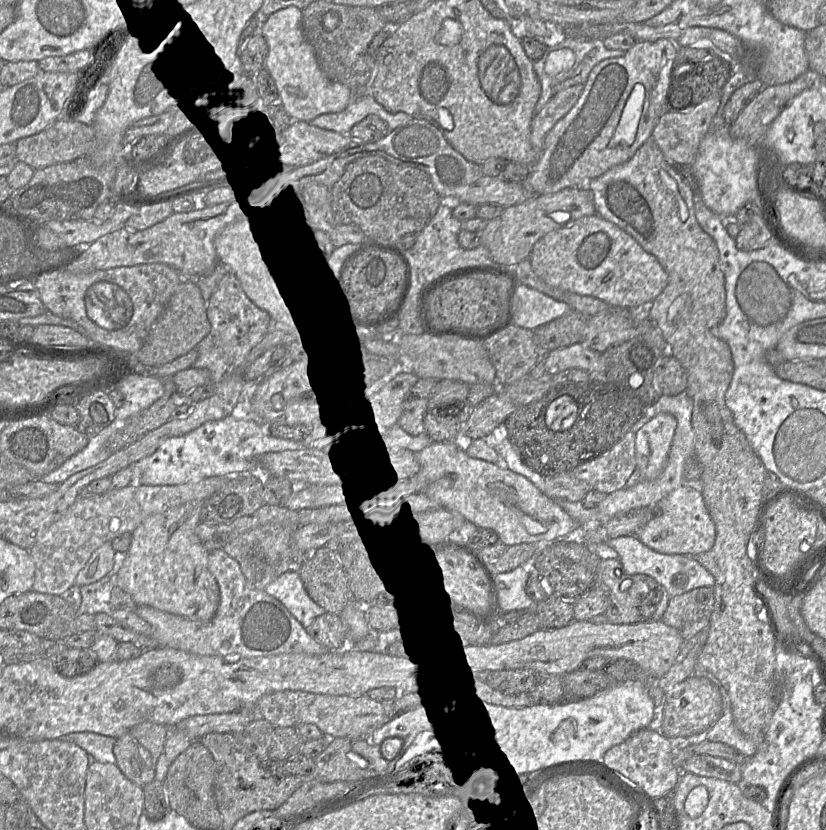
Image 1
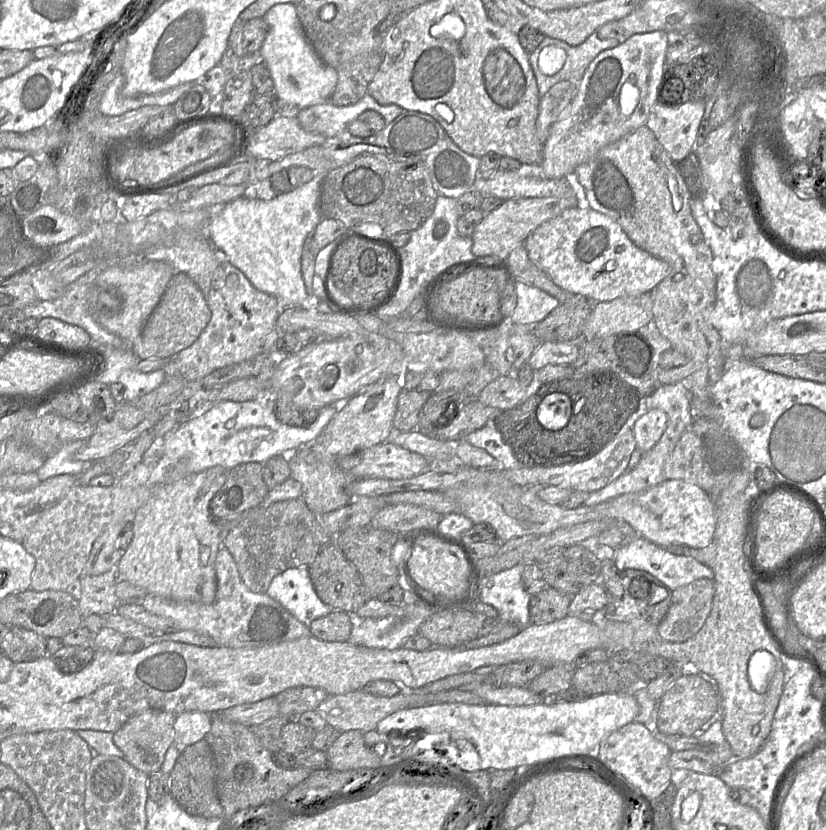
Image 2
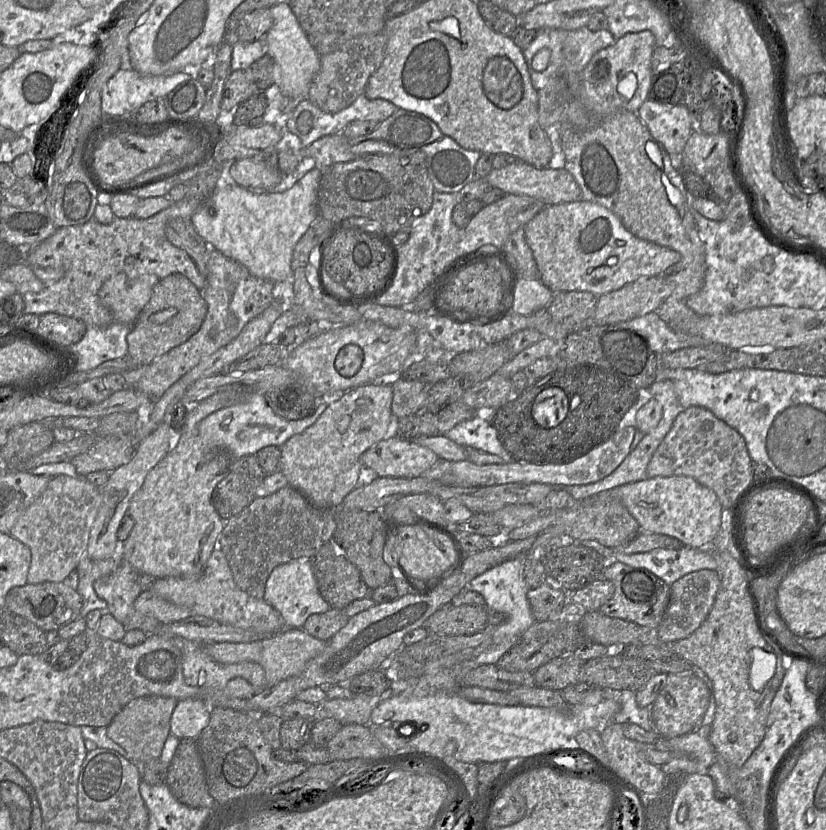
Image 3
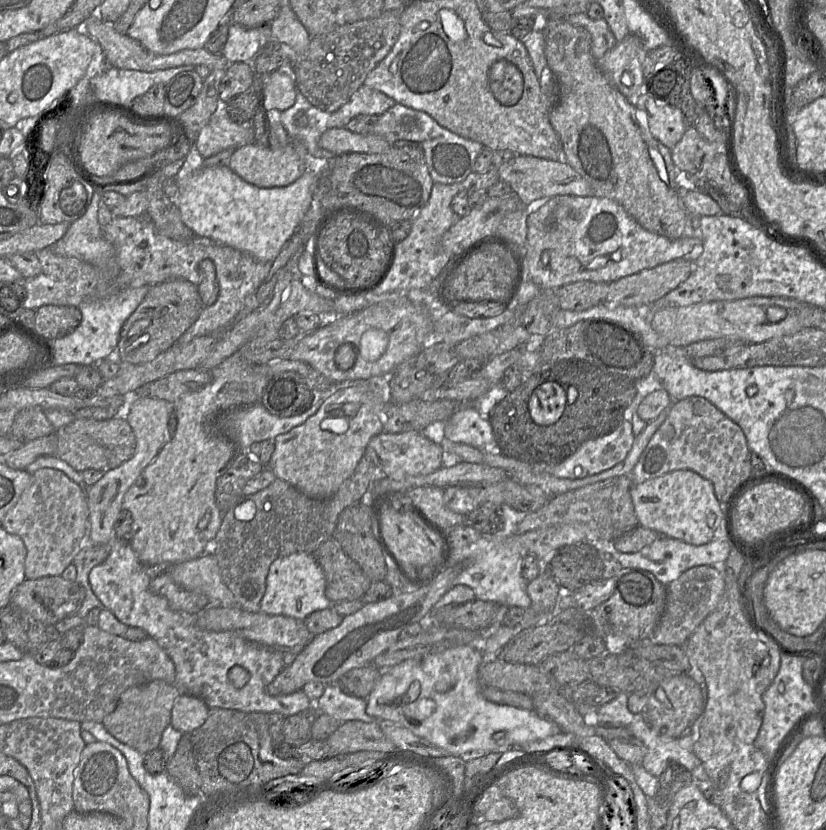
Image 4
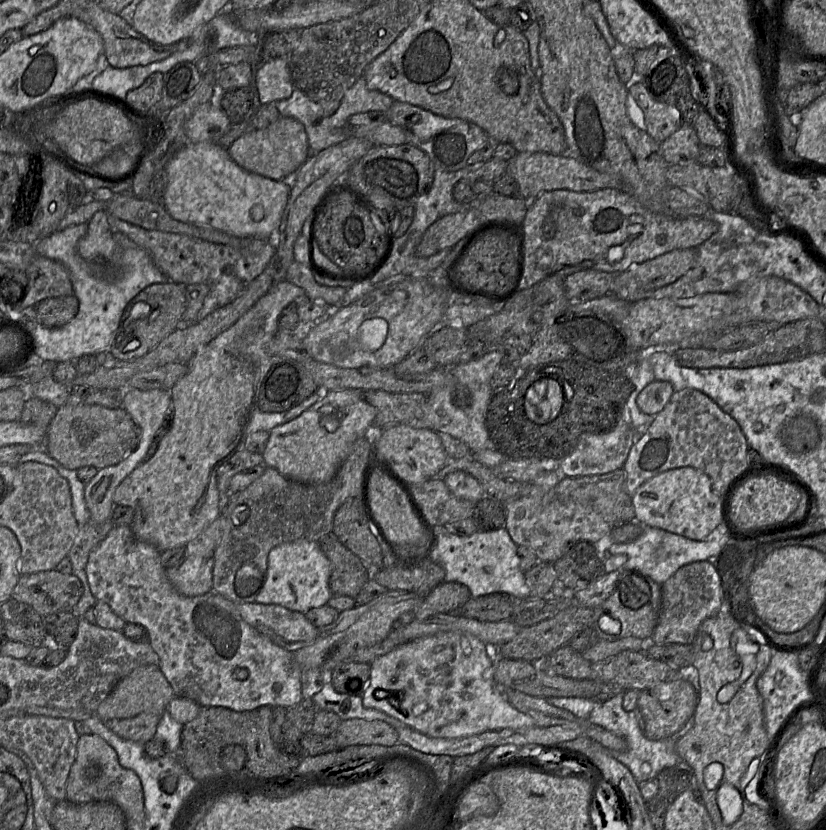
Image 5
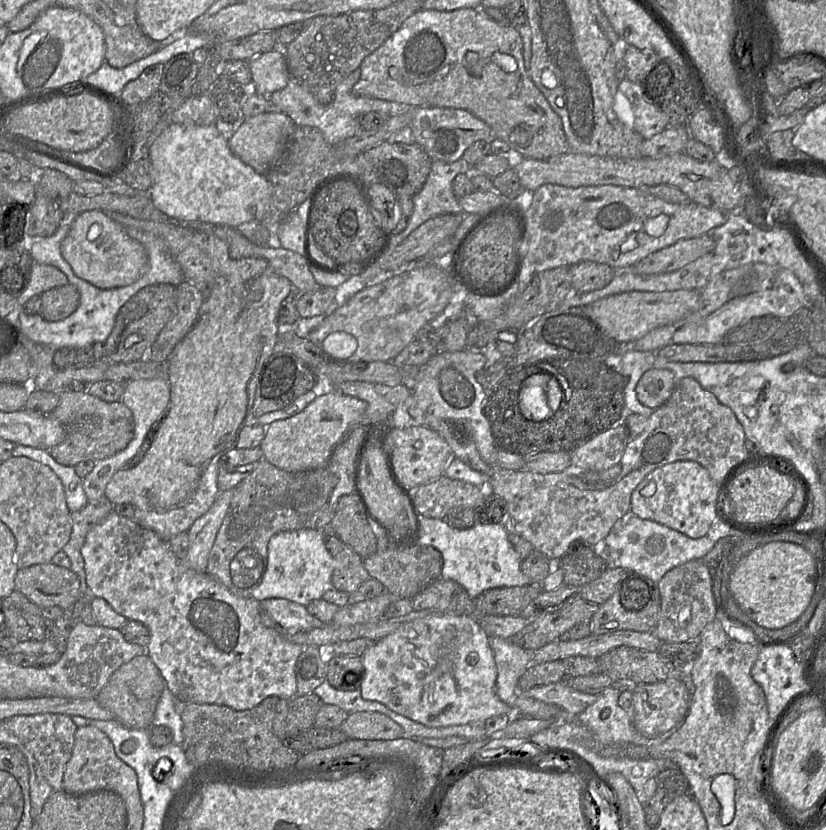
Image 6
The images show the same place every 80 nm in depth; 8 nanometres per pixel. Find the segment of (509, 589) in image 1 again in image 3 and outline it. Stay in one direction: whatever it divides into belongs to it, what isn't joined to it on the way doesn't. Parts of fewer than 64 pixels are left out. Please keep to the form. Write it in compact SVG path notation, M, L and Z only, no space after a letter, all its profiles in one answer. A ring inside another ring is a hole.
M514 558L486 570L473 578L465 588L481 595L485 600L488 611L496 612L504 618L504 621L498 627L490 629L490 646L476 651L474 656L476 664L496 664L535 622L527 598L529 588L524 578L524 558Z

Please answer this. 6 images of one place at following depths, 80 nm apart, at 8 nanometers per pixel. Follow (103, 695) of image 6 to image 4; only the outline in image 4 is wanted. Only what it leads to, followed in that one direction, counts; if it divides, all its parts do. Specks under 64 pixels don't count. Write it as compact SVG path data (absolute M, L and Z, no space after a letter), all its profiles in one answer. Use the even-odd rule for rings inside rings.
M162 680L131 687L122 693L115 710L103 719L102 724L117 740L144 755L159 748L162 733L171 724L174 701L181 694L173 684Z

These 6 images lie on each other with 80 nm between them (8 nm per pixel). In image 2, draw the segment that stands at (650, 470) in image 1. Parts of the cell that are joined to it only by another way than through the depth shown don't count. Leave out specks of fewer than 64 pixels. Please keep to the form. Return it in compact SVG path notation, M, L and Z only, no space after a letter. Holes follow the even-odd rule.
M659 409L649 410L634 424L636 446L642 453L651 450L663 435L668 423L667 414Z

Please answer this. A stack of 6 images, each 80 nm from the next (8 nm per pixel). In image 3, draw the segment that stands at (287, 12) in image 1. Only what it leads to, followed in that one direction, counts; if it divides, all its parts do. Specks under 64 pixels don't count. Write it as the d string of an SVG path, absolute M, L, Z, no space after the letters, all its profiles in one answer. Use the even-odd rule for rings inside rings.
M288 2L275 4L270 12L273 25L265 36L265 45L274 61L274 83L287 97L298 101L307 99L309 86L321 67L320 55L309 42Z

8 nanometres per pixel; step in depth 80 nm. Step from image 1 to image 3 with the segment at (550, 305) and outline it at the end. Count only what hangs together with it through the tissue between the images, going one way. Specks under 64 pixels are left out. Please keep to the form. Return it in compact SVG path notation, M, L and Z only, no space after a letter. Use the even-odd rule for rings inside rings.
M519 278L515 287L513 311L516 314L529 316L544 310L553 296L539 279Z

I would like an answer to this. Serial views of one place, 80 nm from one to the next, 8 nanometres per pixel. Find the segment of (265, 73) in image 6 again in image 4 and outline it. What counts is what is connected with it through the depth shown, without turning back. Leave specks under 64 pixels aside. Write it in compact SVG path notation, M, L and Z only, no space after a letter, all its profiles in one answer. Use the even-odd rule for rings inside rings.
M292 65L278 69L263 79L262 107L264 110L282 112L293 106L297 88L292 75Z

